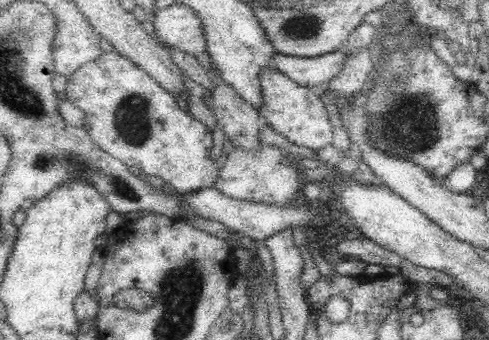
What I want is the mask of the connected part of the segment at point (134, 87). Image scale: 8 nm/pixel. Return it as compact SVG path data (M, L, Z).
M116 51L103 54L98 60L81 66L71 77L63 95L75 108L85 113L85 129L90 139L101 150L108 152L129 168L145 172L165 181L176 193L189 193L214 187L221 176L217 158L210 156L213 148L212 133L191 114L178 106L177 100L137 64L119 55Z

